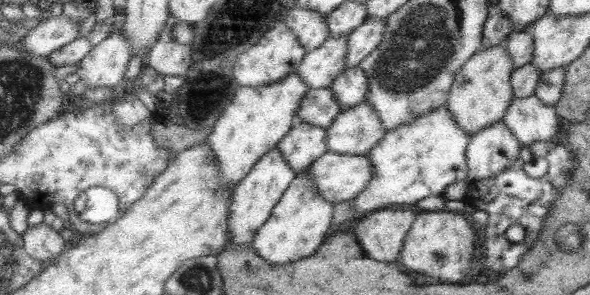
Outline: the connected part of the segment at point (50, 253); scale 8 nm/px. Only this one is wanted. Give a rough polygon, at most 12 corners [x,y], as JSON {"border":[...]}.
{"border":[[45,222],[25,234],[26,251],[46,265],[66,253],[64,236]]}

